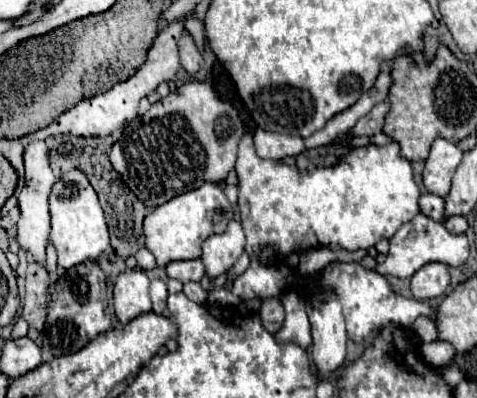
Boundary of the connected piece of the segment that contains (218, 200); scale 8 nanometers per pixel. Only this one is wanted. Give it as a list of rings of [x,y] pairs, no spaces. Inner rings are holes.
[[[205,183],[199,189],[181,193],[173,197],[171,201],[155,207],[145,219],[143,219],[143,235],[145,235],[145,247],[155,255],[159,267],[167,267],[171,261],[181,259],[199,259],[201,257],[201,243],[225,229],[225,225],[233,219],[233,205],[225,197],[221,185]]]

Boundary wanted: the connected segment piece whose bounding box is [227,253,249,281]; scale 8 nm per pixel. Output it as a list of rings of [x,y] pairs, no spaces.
[[[243,253],[243,255],[237,259],[237,263],[227,271],[227,279],[229,279],[229,281],[233,281],[233,279],[235,279],[235,277],[239,277],[247,267],[249,267],[249,255],[247,255],[247,253]]]

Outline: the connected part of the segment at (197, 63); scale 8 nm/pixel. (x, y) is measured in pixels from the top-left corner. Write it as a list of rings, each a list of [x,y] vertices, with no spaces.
[[[185,31],[185,35],[181,37],[181,43],[179,43],[179,55],[181,55],[181,65],[189,75],[195,75],[203,67],[203,57],[197,51],[193,37],[187,31]]]

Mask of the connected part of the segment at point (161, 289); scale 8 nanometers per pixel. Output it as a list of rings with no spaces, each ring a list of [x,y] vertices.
[[[161,279],[151,281],[151,301],[153,301],[153,311],[163,315],[167,313],[167,283]]]

